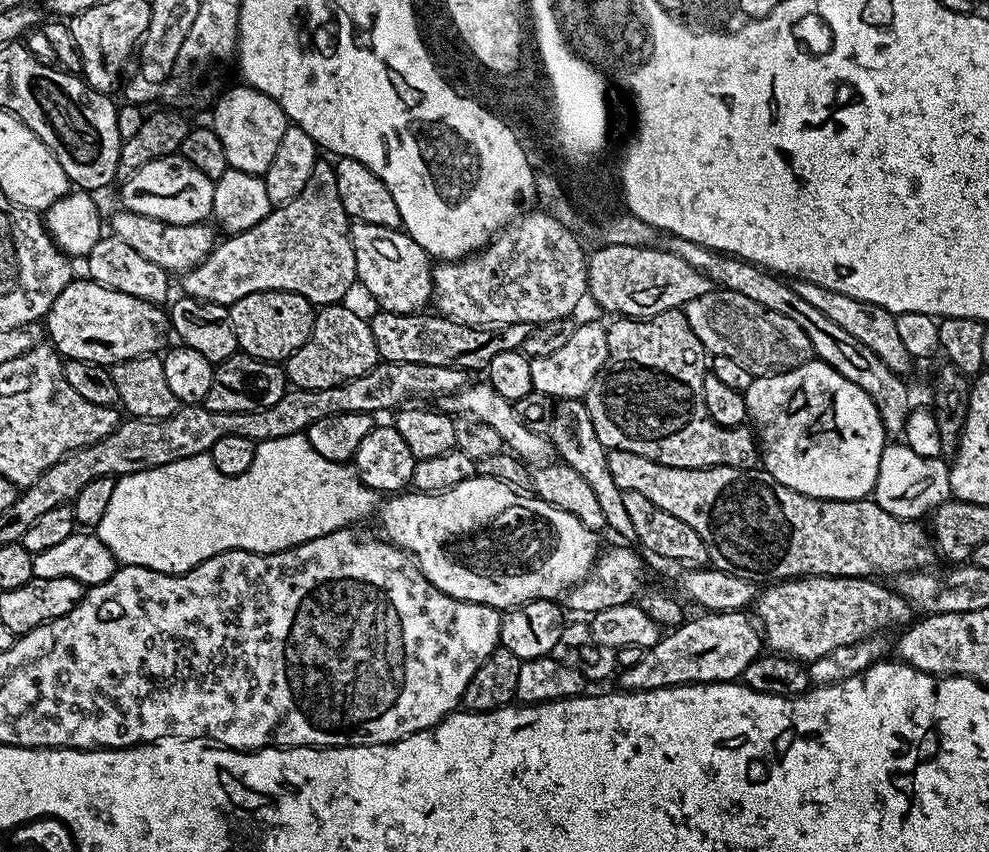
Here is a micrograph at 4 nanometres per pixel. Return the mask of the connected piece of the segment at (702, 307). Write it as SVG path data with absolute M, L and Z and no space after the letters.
M717 287L702 294L702 298L690 298L682 311L686 322L690 322L690 330L694 330L698 342L702 342L705 353L734 358L734 362L750 370L753 378L789 372L813 359L810 338L806 338L806 332L794 322L794 318L766 310L766 306L750 302L746 294Z

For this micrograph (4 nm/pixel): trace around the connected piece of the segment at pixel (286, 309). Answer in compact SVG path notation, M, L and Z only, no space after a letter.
M255 292L238 298L228 308L228 317L234 326L236 347L243 355L273 362L287 361L289 356L310 338L316 317L313 304L302 294L293 292Z

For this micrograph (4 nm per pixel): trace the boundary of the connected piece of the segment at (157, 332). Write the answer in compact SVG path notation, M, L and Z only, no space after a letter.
M74 278L50 306L46 336L61 357L111 366L130 358L151 356L165 347L166 312L162 309L159 303L132 297L92 279Z

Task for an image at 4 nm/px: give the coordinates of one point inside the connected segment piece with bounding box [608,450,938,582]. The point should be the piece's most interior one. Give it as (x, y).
(753, 526)

